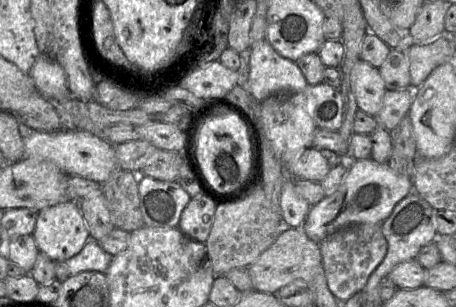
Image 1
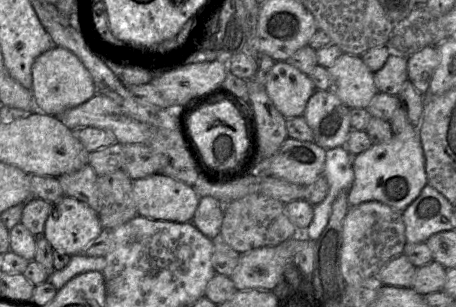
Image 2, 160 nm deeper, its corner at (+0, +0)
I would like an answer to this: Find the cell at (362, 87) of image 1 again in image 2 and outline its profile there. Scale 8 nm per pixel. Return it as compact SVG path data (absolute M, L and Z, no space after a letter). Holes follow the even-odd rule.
M342 54L327 68L332 79L332 91L350 109L367 108L378 92L374 73L361 56Z

